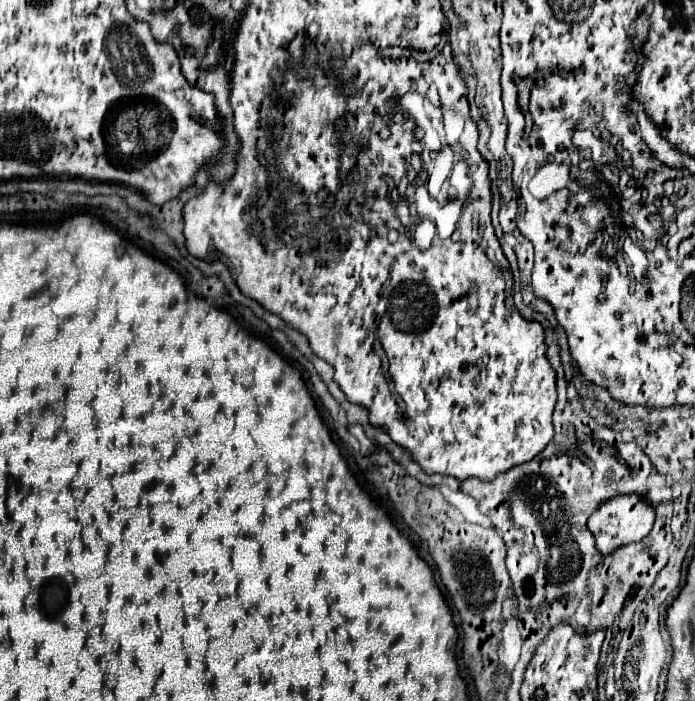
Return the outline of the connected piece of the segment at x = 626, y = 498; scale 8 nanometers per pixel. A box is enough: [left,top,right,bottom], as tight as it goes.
[587,492,655,554]

